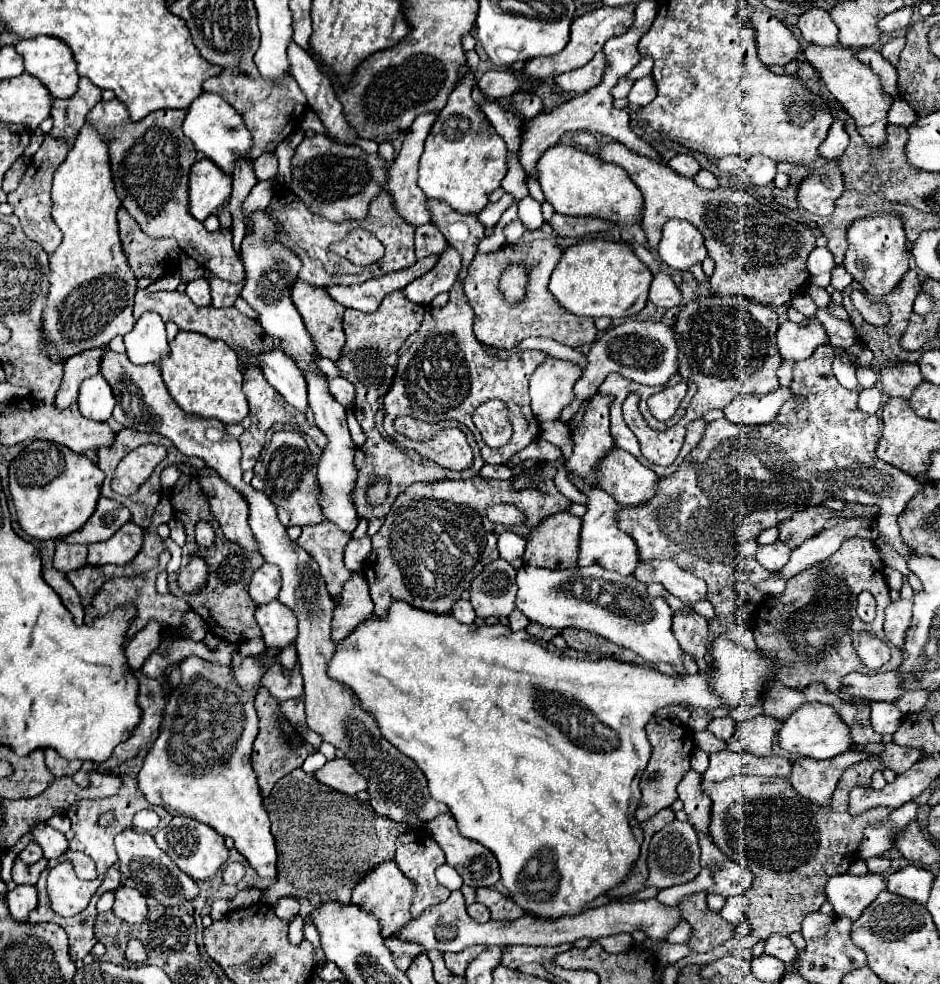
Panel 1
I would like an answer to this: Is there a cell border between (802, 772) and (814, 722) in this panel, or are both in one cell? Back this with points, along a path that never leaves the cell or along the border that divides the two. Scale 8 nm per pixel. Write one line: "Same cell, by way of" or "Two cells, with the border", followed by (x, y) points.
Two cells, with the border (791, 758), (809, 757), (814, 758), (818, 761), (826, 761), (829, 758), (837, 757), (839, 754), (845, 753), (847, 750), (850, 749)

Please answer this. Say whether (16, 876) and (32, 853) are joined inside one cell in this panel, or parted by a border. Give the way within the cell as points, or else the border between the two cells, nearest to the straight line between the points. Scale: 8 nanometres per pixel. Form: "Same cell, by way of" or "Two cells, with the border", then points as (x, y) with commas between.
Two cells, with the border (18, 859), (22, 860), (25, 864), (31, 865), (35, 864), (35, 862), (39, 862), (39, 860), (43, 858)

